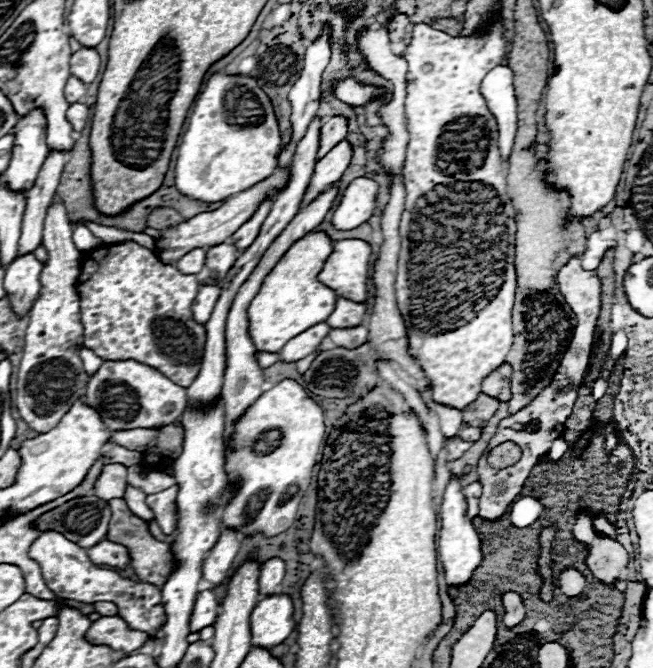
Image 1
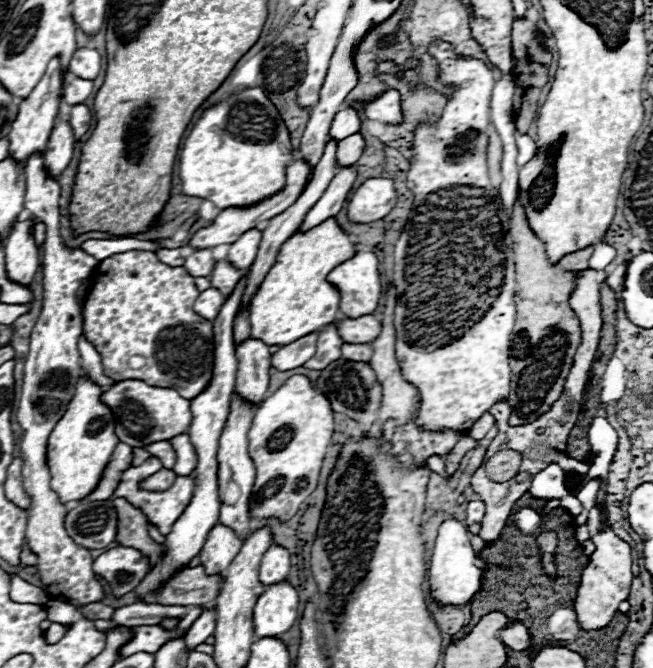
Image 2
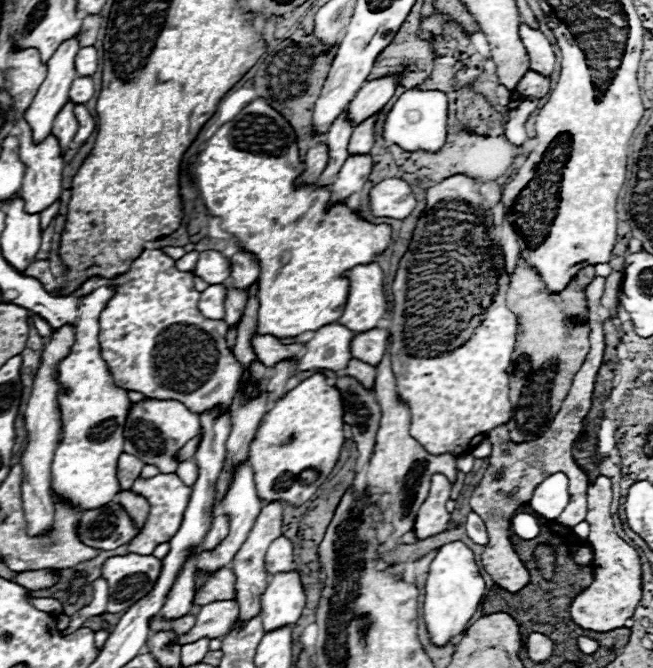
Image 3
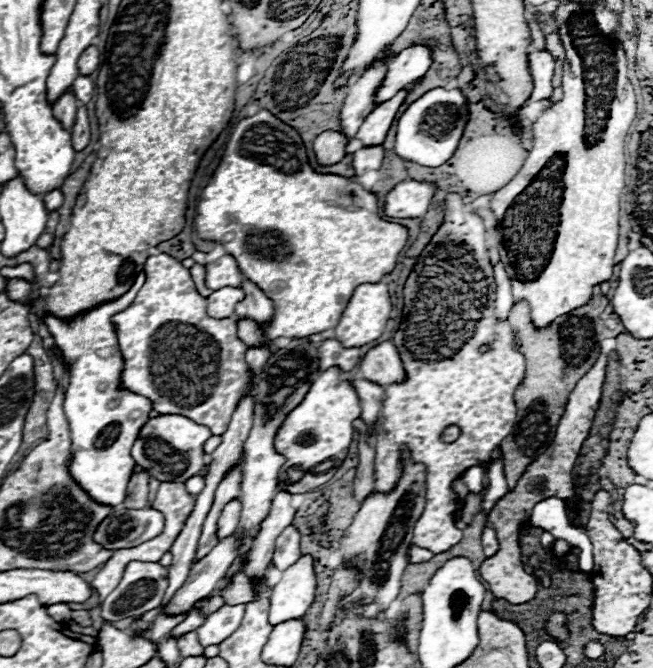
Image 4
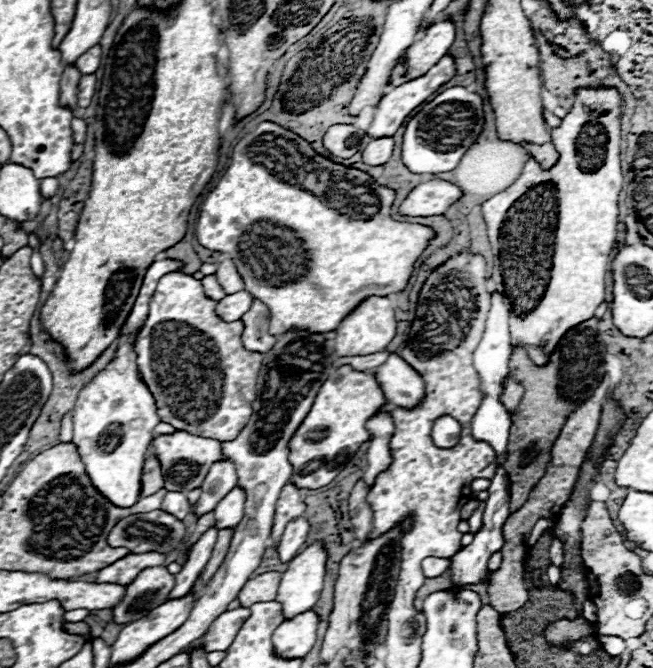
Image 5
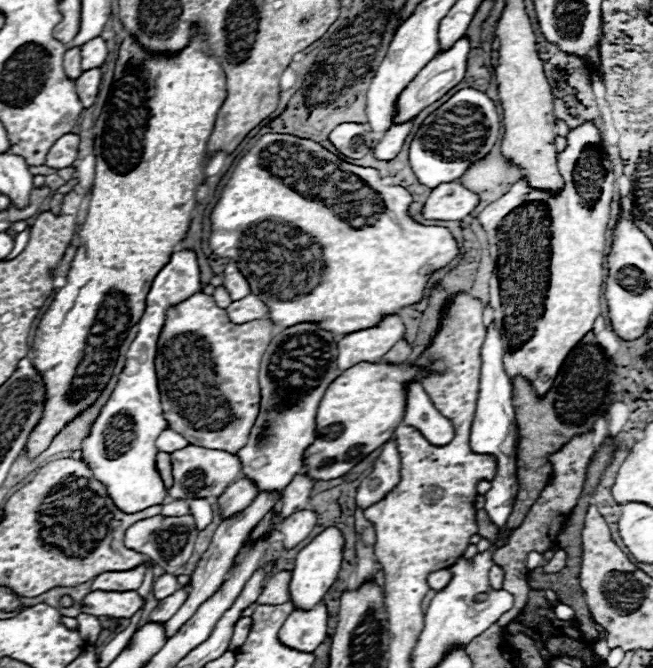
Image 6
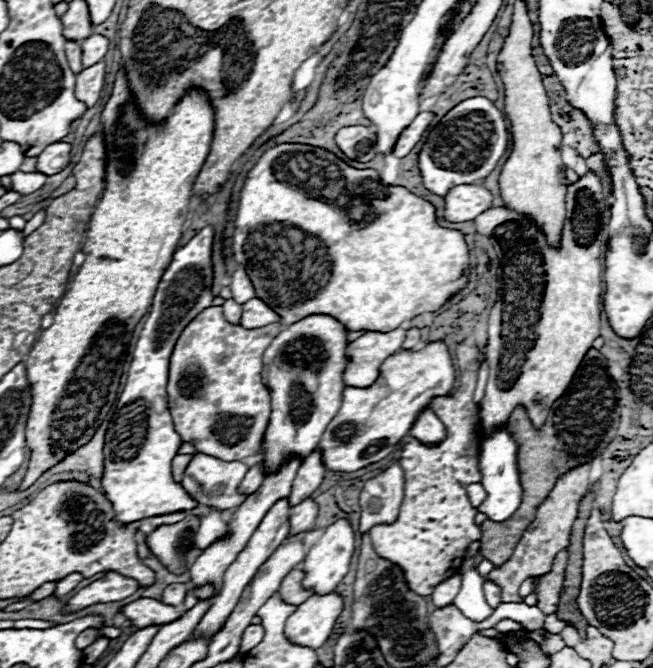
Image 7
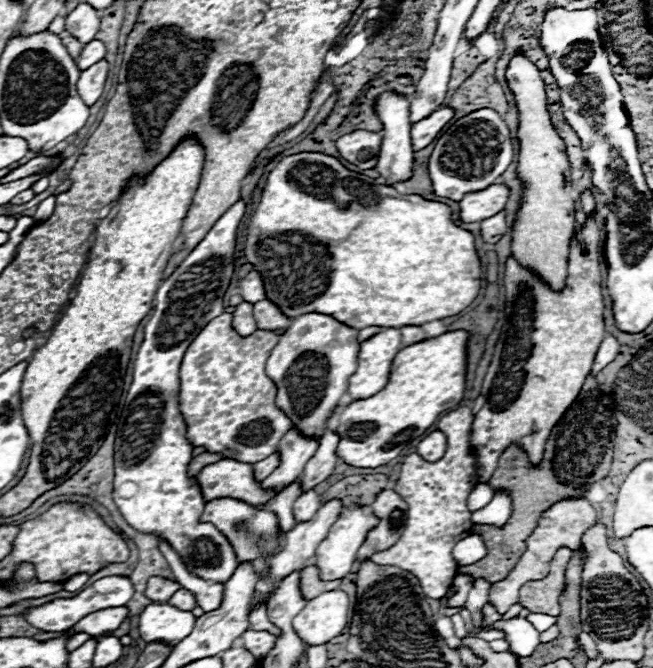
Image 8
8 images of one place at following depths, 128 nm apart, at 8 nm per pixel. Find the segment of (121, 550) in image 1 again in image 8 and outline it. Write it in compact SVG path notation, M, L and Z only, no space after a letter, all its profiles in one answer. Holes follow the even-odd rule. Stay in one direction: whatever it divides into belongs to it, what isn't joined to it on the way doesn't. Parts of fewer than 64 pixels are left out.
M184 588L178 590L178 592L170 598L170 604L176 606L176 608L180 608L180 610L194 610L194 608L198 606L194 594L188 592L188 590L184 590Z

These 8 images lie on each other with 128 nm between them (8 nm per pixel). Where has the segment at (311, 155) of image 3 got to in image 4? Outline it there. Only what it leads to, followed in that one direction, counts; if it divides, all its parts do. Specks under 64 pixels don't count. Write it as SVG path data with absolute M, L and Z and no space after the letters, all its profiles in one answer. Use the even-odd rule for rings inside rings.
M328 130L326 134L320 134L314 140L316 158L324 166L340 162L348 154L348 146L350 146L350 142L346 140L346 136L342 132L336 132L336 130Z

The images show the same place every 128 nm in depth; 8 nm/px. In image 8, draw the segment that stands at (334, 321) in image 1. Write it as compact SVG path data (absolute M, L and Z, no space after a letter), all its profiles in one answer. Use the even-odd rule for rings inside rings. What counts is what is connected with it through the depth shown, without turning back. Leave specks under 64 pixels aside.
M440 430L428 434L416 448L416 452L422 454L422 458L426 458L428 462L438 462L438 458L442 458L444 450L446 450L446 436Z

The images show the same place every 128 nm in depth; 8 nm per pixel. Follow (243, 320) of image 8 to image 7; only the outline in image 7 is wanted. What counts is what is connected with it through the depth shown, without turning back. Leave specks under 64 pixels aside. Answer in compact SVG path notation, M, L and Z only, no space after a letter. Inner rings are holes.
M232 298L224 302L224 316L232 326L240 326L240 318L242 318L242 306L238 306L238 302L234 302Z

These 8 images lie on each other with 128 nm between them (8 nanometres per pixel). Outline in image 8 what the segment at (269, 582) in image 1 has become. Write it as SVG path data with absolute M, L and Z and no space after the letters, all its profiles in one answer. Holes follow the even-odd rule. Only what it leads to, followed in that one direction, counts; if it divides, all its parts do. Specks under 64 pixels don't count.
M306 490L296 502L294 502L294 518L296 522L304 522L304 520L310 520L316 510L320 508L320 496L314 492L314 490Z

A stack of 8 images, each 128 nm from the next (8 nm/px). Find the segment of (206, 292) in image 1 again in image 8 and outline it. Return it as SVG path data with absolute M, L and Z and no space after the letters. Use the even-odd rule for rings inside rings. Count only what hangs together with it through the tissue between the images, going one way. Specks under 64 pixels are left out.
M262 300L254 304L254 318L260 330L276 330L276 328L288 328L290 326L290 318L286 318L278 306L270 300Z

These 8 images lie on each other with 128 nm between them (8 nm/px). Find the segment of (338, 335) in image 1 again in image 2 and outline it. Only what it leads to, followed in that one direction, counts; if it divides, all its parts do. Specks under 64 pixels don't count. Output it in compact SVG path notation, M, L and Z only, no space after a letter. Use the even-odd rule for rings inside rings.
M342 344L342 356L352 362L370 362L372 346L370 344Z

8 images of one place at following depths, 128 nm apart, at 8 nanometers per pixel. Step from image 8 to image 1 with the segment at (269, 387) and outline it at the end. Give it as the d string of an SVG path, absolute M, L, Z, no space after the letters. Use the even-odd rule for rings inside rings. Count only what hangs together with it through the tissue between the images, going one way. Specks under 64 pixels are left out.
M136 242L102 246L84 258L82 272L78 276L78 296L80 296L80 320L84 328L84 346L92 348L102 360L124 360L136 358L154 366L158 372L166 374L178 386L188 388L200 372L202 352L206 344L206 328L198 326L192 318L192 302L200 290L194 274L182 274L174 264L164 264L144 246Z

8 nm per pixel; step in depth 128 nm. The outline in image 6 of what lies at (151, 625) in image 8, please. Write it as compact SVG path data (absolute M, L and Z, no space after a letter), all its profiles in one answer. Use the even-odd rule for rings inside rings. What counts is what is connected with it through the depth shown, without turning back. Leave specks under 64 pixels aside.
M90 592L84 598L84 612L94 616L110 616L110 618L132 618L144 600L138 592Z

